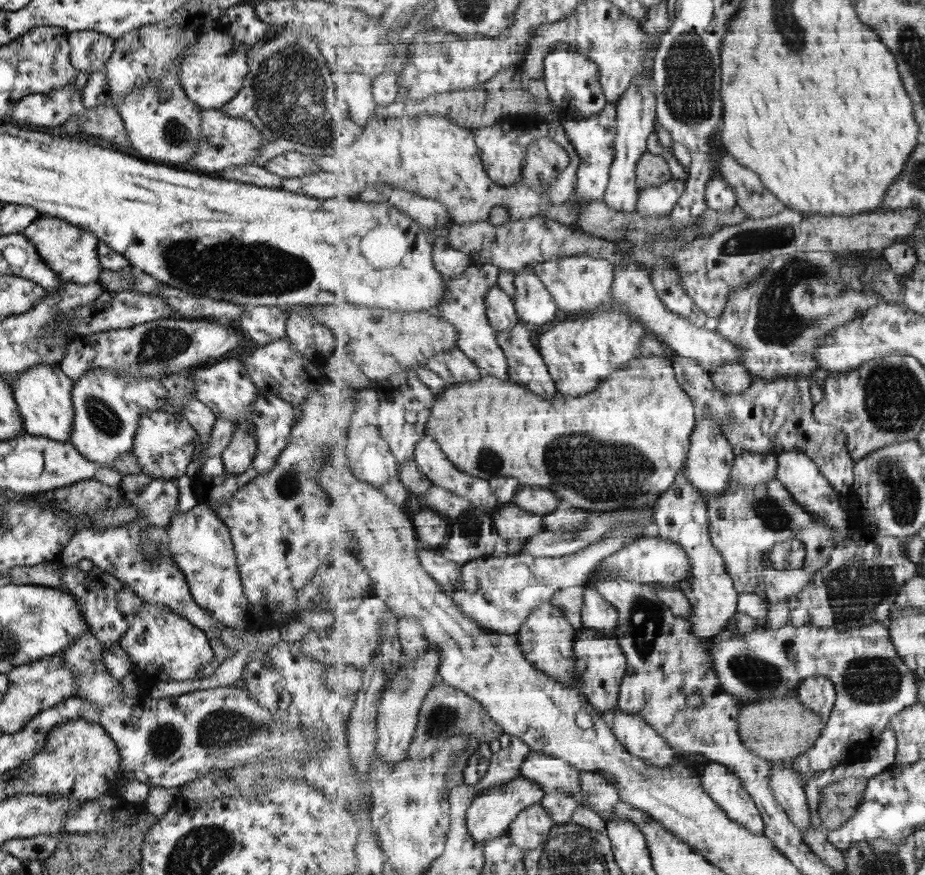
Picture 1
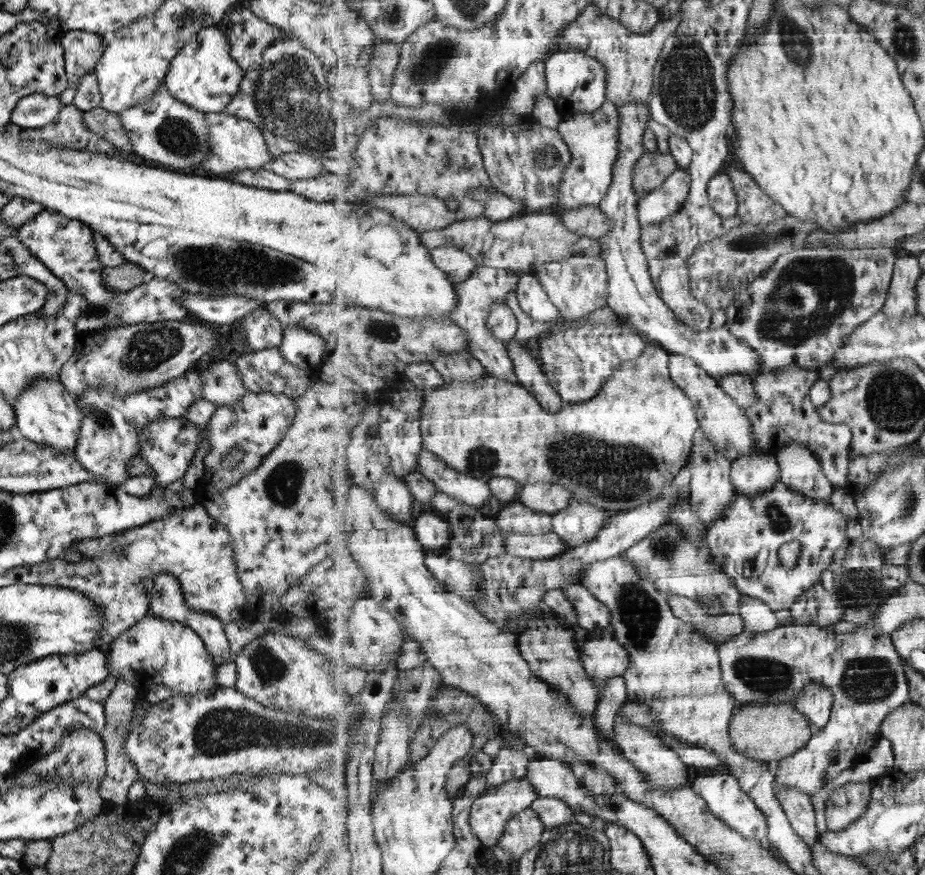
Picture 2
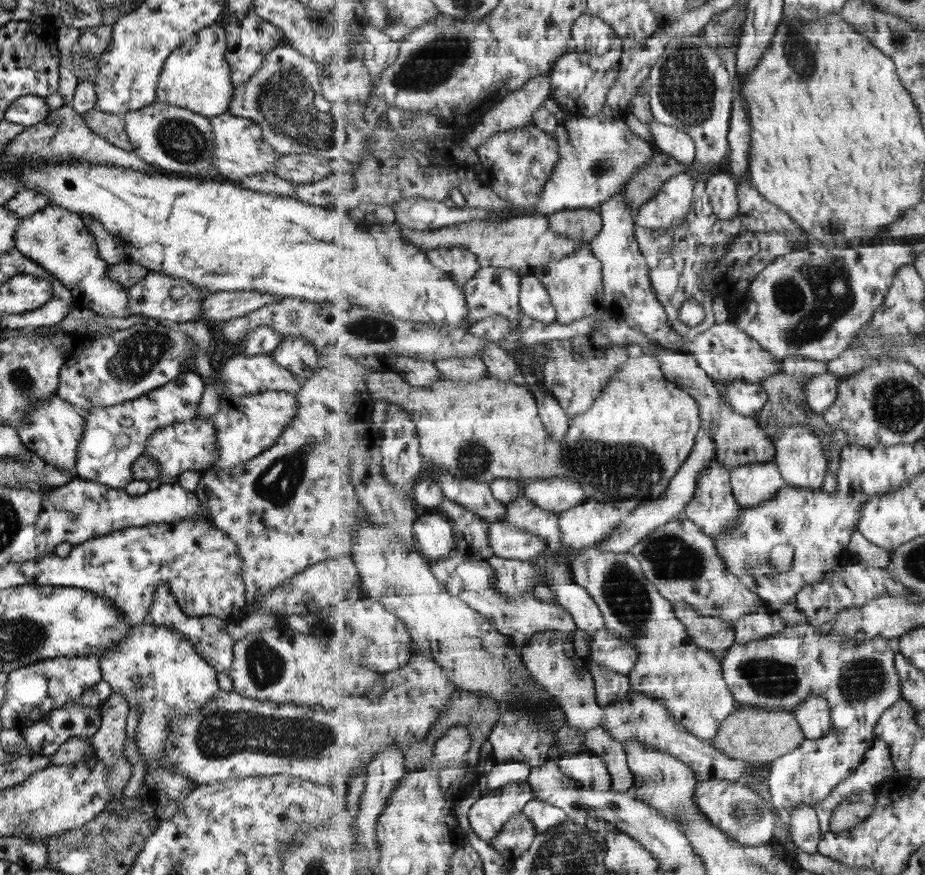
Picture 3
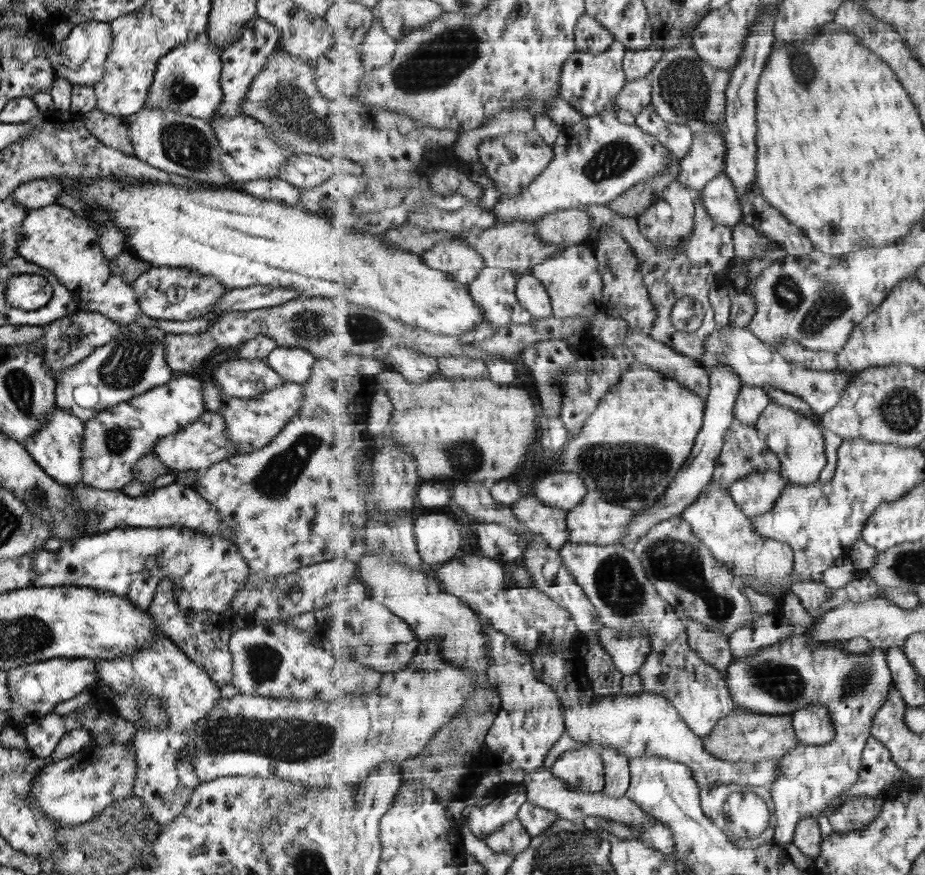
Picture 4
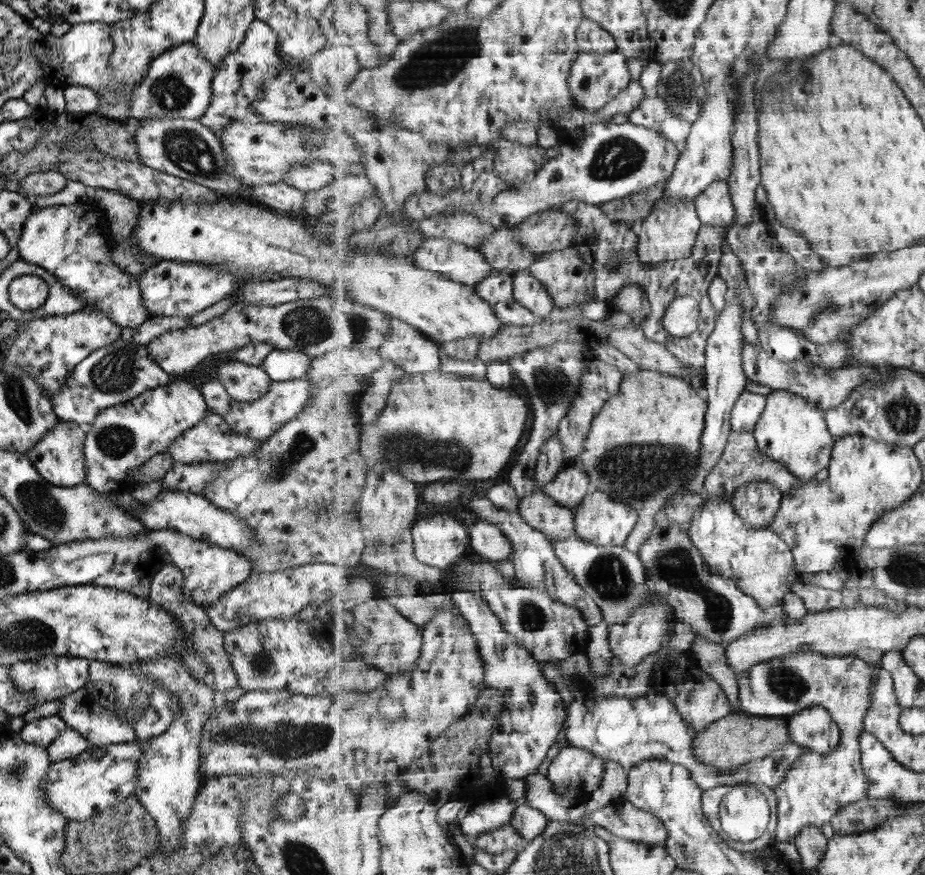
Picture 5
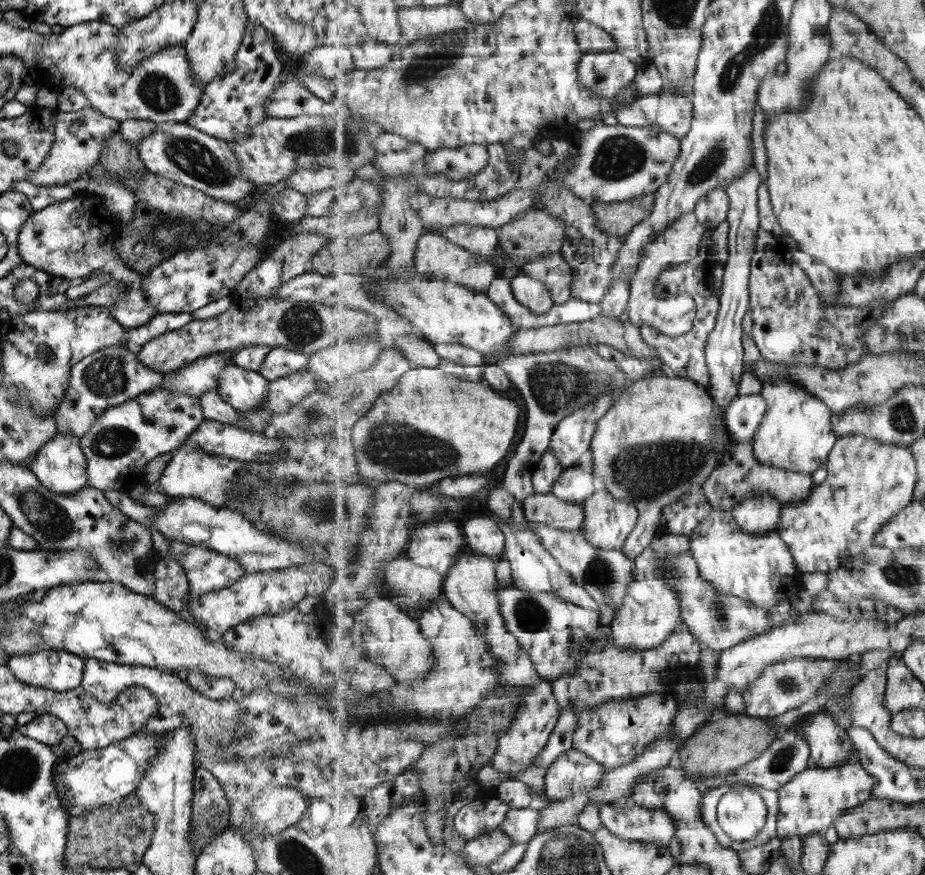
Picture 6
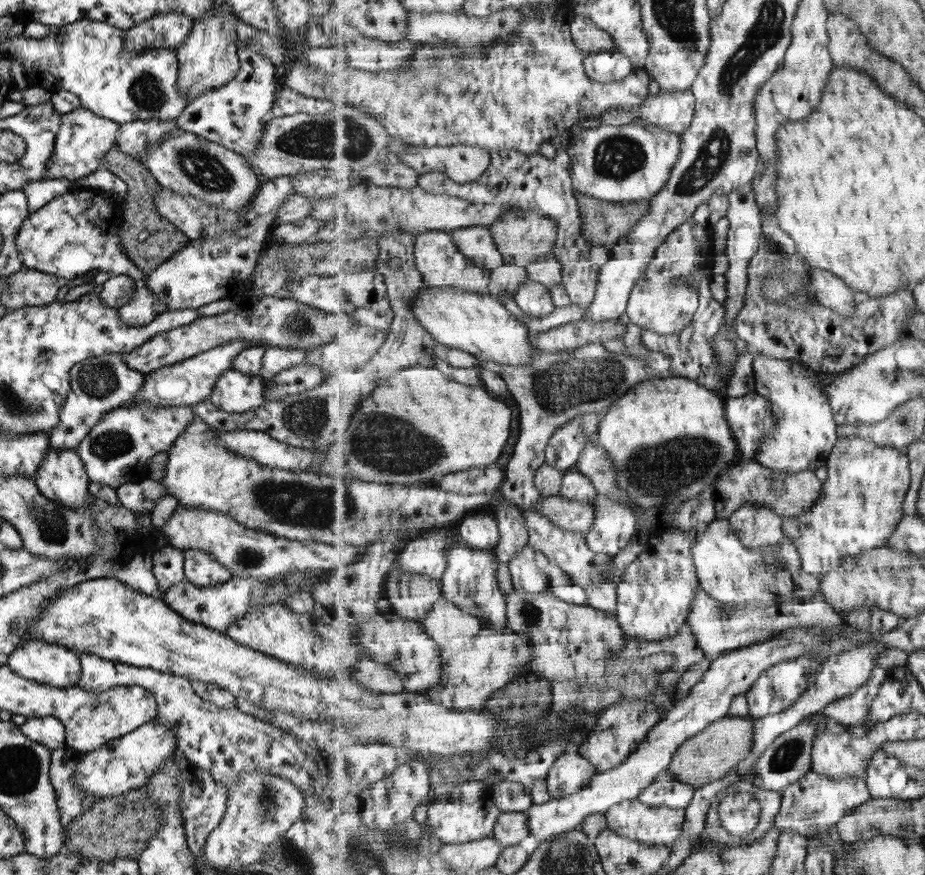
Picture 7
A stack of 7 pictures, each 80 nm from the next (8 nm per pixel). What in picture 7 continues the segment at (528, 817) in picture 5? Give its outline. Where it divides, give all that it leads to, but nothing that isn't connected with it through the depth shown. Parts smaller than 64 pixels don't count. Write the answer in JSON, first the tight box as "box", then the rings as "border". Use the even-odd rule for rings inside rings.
{"box":[495,811,531,850],"border":[[[528,811],[526,812],[502,812],[499,822],[495,826],[495,839],[503,845],[503,850],[516,848],[519,842],[527,836],[531,836]]]}

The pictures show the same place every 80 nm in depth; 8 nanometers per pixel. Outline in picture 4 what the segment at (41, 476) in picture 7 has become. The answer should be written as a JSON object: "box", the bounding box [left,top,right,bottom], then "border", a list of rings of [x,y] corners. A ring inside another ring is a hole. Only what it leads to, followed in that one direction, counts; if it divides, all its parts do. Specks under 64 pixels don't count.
{"box":[24,406,84,486],"border":[[[53,406],[53,413],[47,415],[47,421],[39,426],[37,432],[24,440],[24,448],[35,464],[55,483],[63,486],[75,485],[81,481],[81,441],[84,424],[75,419],[71,413]]]}

